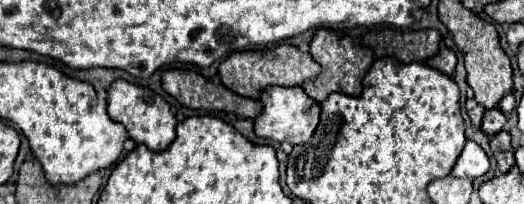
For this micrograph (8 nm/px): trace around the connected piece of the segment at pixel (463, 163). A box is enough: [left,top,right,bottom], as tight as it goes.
[452,140,490,178]

